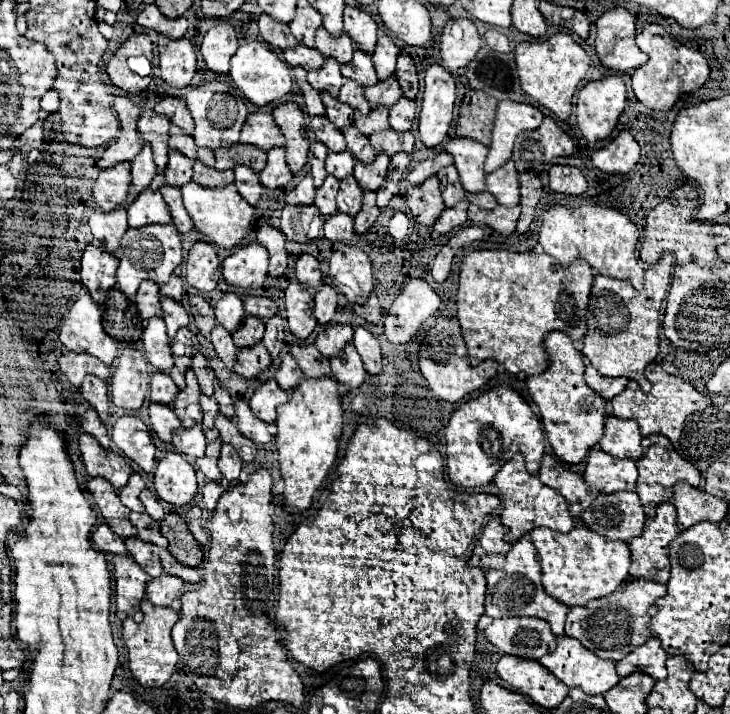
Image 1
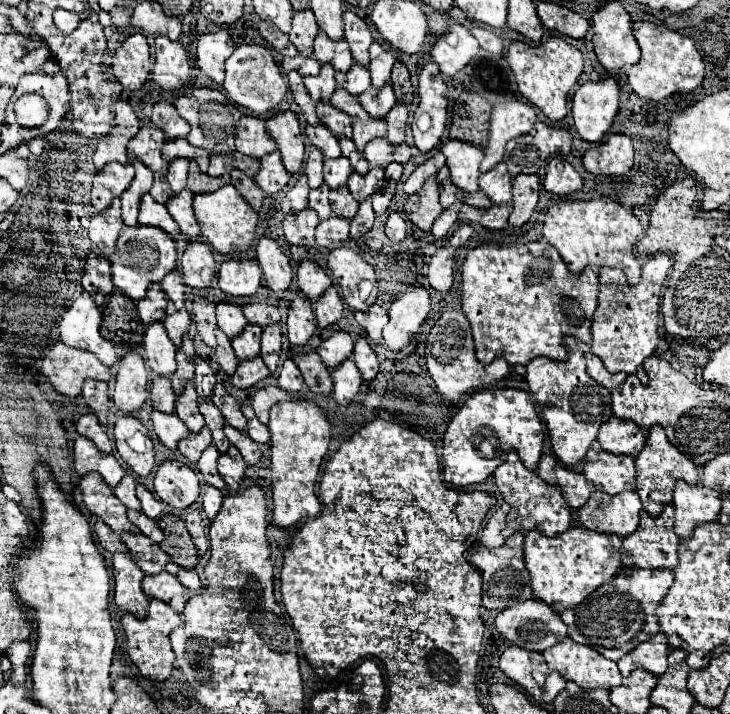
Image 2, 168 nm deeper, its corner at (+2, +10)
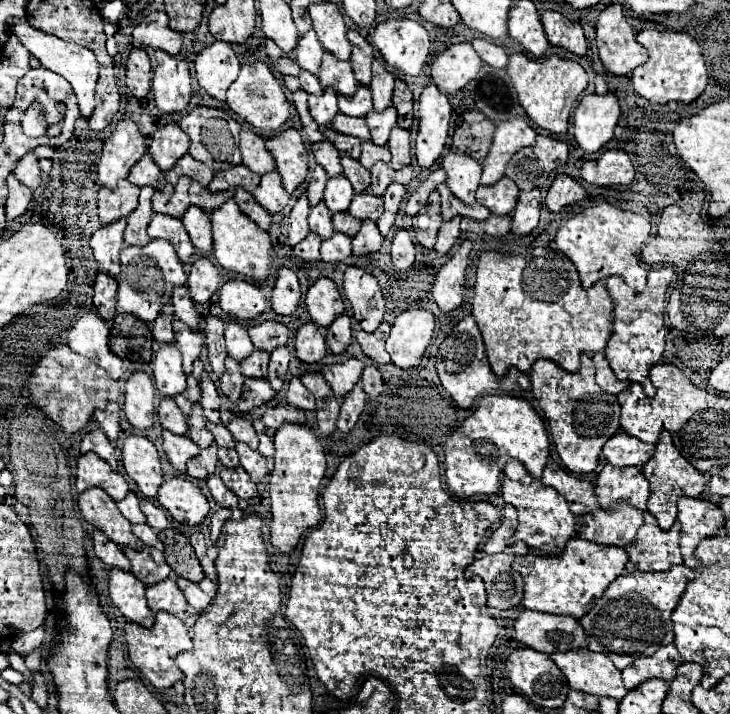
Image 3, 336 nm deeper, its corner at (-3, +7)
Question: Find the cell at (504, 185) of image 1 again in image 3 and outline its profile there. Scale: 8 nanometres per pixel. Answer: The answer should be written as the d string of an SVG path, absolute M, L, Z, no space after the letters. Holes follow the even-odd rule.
M507 175L501 177L499 183L481 185L477 189L477 193L475 193L477 203L485 205L487 209L491 209L497 215L511 213L515 209L517 195L519 195L519 189L517 189L517 185Z

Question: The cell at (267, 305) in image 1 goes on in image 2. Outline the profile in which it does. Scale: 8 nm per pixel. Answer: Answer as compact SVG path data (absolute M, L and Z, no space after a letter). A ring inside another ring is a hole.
M248 304L248 306L244 306L244 316L246 316L248 324L258 324L262 328L270 326L270 322L282 320L280 308L270 306L270 304Z

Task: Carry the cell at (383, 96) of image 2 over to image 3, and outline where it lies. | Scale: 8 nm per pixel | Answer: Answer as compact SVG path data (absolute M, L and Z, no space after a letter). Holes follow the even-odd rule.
M389 105L383 111L371 111L365 115L367 125L371 129L371 141L377 145L385 145L389 139L389 131L397 125L397 109Z

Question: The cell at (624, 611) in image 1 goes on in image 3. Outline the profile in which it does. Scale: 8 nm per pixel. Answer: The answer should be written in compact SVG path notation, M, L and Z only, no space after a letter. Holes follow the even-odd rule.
M685 565L661 573L635 571L619 575L593 609L579 619L587 633L587 649L607 655L617 669L625 669L637 657L651 655L659 647L669 645L673 641L671 613L689 579L691 569Z

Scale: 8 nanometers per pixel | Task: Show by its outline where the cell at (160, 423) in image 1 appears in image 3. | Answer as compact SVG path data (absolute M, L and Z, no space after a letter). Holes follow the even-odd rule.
M163 429L163 451L167 453L171 465L185 473L185 463L189 457L195 457L199 455L199 445L195 445L195 441L191 441L189 435L177 435L177 433L171 433L167 429Z

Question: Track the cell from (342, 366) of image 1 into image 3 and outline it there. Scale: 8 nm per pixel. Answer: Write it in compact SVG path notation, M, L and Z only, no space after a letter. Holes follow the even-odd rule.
M355 385L345 397L343 397L343 403L341 403L341 413L339 413L339 419L337 419L337 427L341 431L351 431L353 425L357 423L363 407L365 407L365 401L367 401L367 393L363 393L363 387L361 385Z

